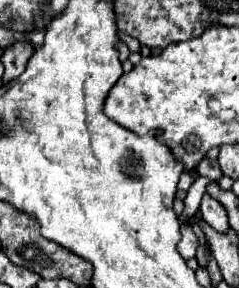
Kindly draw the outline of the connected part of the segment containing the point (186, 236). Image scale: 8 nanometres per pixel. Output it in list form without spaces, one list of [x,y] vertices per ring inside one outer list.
[[[189,224],[181,226],[181,240],[179,240],[179,244],[177,244],[179,254],[181,254],[185,260],[189,260],[189,258],[195,258],[197,248],[199,248],[199,240],[197,240],[195,232],[191,230],[191,226],[189,226]]]

